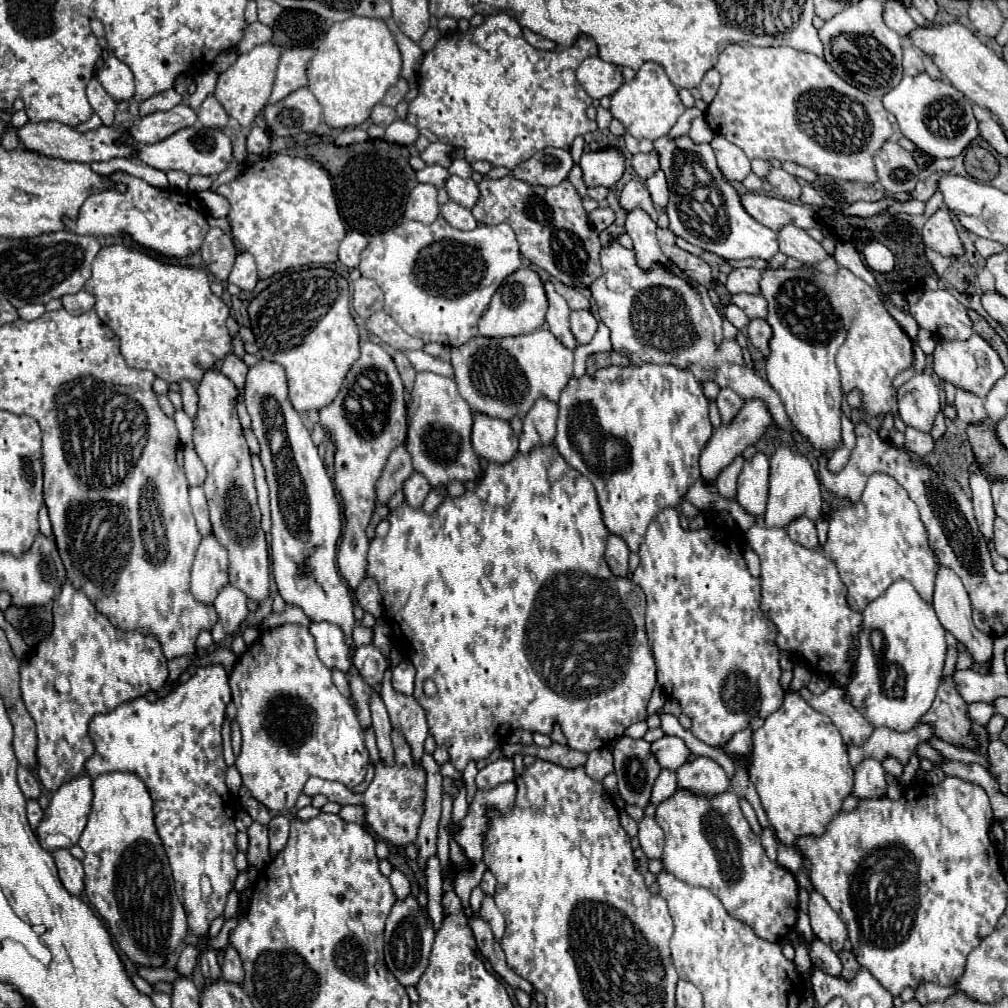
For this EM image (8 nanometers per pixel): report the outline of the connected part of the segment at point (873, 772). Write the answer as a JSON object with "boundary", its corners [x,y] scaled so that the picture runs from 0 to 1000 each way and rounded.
{"boundary":[[[857,753],[849,767],[847,767],[847,781],[845,789],[851,793],[863,793],[863,791],[877,791],[879,789],[879,775],[877,775],[877,763],[875,757],[869,753]]]}

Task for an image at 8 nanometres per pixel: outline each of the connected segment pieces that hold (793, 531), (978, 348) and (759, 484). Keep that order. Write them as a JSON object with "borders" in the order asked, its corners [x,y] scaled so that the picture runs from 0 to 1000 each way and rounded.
{"borders":[[[[792,513],[780,523],[782,531],[786,537],[794,539],[796,543],[802,545],[812,545],[812,531],[810,531],[810,521],[802,513]]],[[[968,330],[960,338],[931,338],[925,354],[927,354],[927,370],[935,378],[944,380],[946,384],[962,388],[970,394],[978,394],[980,388],[986,384],[986,380],[998,372],[992,352]]],[[[750,449],[744,457],[738,459],[732,473],[732,491],[730,497],[738,507],[748,513],[756,513],[760,507],[762,495],[762,467],[764,459],[758,449]]]]}

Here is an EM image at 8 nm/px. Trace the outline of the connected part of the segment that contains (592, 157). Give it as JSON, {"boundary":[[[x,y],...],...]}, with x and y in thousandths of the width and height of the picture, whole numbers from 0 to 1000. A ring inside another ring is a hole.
{"boundary":[[[613,148],[579,152],[575,158],[581,186],[607,186],[619,172],[619,154]]]}

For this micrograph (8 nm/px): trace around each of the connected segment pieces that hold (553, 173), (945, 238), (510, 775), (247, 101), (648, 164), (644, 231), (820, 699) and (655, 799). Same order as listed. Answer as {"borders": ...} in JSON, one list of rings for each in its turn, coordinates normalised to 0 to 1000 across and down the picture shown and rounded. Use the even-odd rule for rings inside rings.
{"borders":[[[[542,146],[522,158],[520,162],[512,164],[506,174],[510,178],[516,178],[524,184],[554,184],[558,178],[563,176],[563,170],[567,168],[569,160],[565,156],[565,150],[562,148],[552,148],[552,146]]],[[[938,205],[931,207],[919,219],[919,223],[915,227],[915,237],[917,237],[919,245],[927,247],[929,251],[933,251],[937,255],[954,255],[956,253],[956,243],[950,235],[948,223]]],[[[496,751],[494,755],[482,759],[480,763],[474,765],[472,769],[472,781],[476,785],[486,785],[492,779],[504,777],[510,773],[510,759],[506,753]]],[[[270,43],[254,45],[248,53],[240,53],[234,59],[234,63],[230,63],[222,72],[216,74],[212,96],[224,108],[224,112],[232,116],[240,126],[248,126],[256,116],[256,112],[260,110],[260,106],[264,104],[274,76],[274,63],[278,59],[278,53],[280,49]]],[[[633,152],[627,156],[627,166],[635,178],[643,178],[655,168],[655,162],[649,152]]],[[[625,209],[621,215],[621,231],[629,241],[631,261],[637,269],[643,269],[649,263],[661,263],[661,255],[655,249],[651,237],[651,221],[639,213],[639,209]]],[[[825,680],[815,689],[806,689],[800,682],[794,689],[813,707],[821,709],[827,721],[833,725],[839,739],[855,739],[865,727],[865,719],[837,693],[837,684]]],[[[657,763],[657,767],[653,769],[653,773],[647,781],[645,797],[655,799],[659,793],[663,793],[663,789],[667,789],[667,785],[671,785],[671,767],[663,765],[663,763]]]]}

